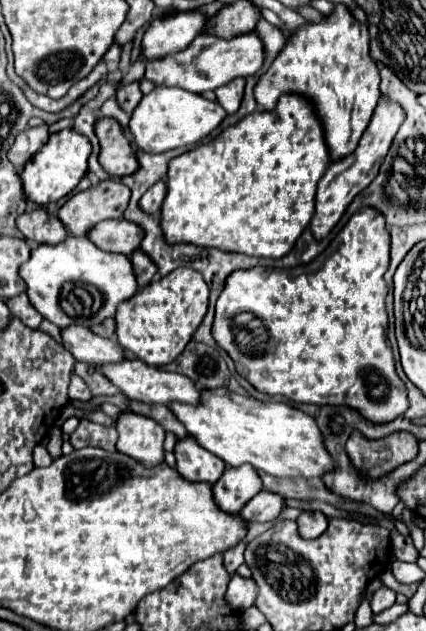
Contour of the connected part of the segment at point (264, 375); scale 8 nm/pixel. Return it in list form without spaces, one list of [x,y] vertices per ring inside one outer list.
[[[361,209],[319,259],[289,269],[287,277],[269,275],[263,267],[231,273],[217,299],[213,337],[235,361],[237,373],[261,393],[283,395],[295,403],[347,405],[367,421],[393,421],[407,411],[409,401],[405,385],[395,373],[395,359],[387,343],[387,283],[383,275],[389,261],[389,233],[383,215],[375,209]]]

